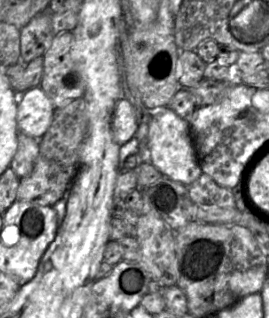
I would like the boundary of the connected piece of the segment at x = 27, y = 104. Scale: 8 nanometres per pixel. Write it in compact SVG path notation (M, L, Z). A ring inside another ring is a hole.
M40 87L16 92L19 131L39 140L48 130L54 115L54 105Z

